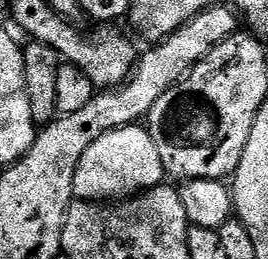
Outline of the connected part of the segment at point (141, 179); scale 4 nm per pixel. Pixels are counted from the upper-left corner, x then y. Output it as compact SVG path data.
M141 126L116 128L87 146L87 154L83 154L75 170L73 194L78 200L121 202L158 187L165 179L159 150L155 150L155 142L151 142L148 131Z

